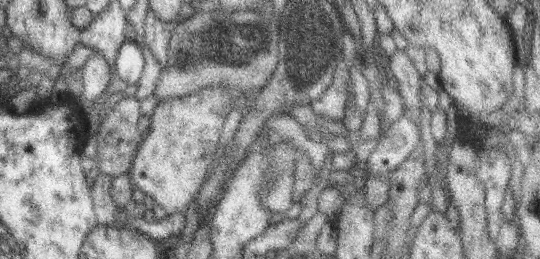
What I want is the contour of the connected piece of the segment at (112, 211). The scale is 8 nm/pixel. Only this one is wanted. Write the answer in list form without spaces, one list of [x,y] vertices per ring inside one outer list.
[[[98,174],[90,188],[90,195],[93,204],[94,218],[98,226],[118,228],[116,224],[116,214],[119,214],[120,208],[112,202],[109,196],[111,179],[111,177]]]

